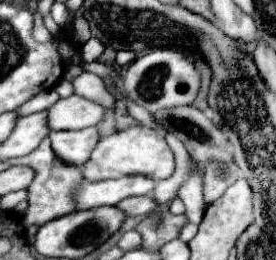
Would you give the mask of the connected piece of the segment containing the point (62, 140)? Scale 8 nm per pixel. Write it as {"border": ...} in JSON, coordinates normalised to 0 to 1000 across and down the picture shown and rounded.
{"border":[[[315,488],[293,504],[185,504],[178,535],[207,604],[257,635],[301,642],[359,542],[359,504],[351,488]]]}

